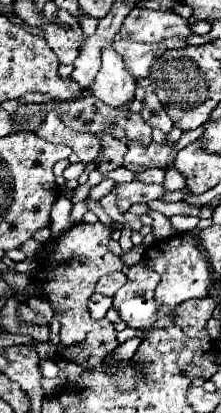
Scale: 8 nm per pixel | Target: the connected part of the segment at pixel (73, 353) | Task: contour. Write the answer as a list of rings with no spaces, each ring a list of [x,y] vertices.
[[[77,223],[69,231],[65,231],[61,237],[51,237],[45,245],[41,245],[39,253],[33,257],[37,261],[37,269],[31,275],[33,285],[41,291],[41,297],[47,295],[47,299],[57,305],[59,311],[59,323],[61,323],[61,343],[59,343],[59,355],[61,359],[73,361],[81,365],[83,369],[103,371],[117,377],[117,383],[121,387],[121,393],[127,393],[135,389],[135,379],[141,375],[139,369],[135,369],[131,359],[117,361],[117,367],[105,367],[105,359],[115,351],[119,345],[117,331],[109,319],[93,319],[87,309],[89,297],[95,293],[95,283],[101,275],[121,271],[123,261],[115,257],[109,249],[111,231],[103,223]]]

